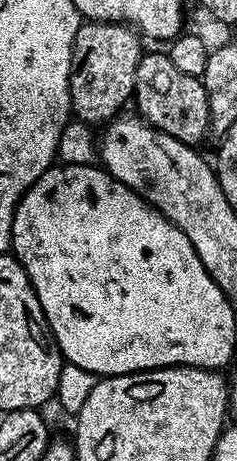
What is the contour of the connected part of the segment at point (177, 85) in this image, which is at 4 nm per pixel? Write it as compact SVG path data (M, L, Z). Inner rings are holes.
M145 52L138 63L134 79L135 112L147 124L161 129L166 135L177 137L182 143L193 147L210 133L210 103L203 80L194 75L186 75L170 63L167 52Z

